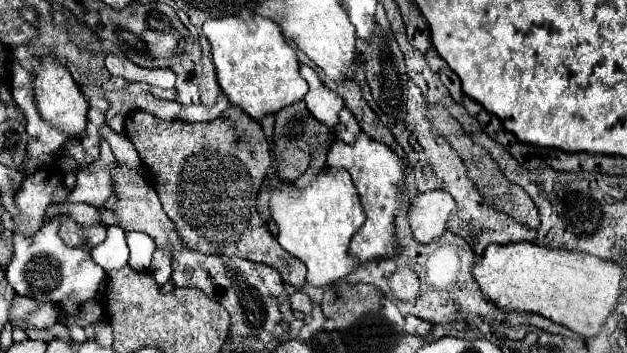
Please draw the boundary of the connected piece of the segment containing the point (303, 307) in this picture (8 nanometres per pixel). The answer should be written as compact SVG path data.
M293 292L293 294L289 294L289 304L291 304L291 310L303 312L303 314L311 312L311 298L305 292Z

